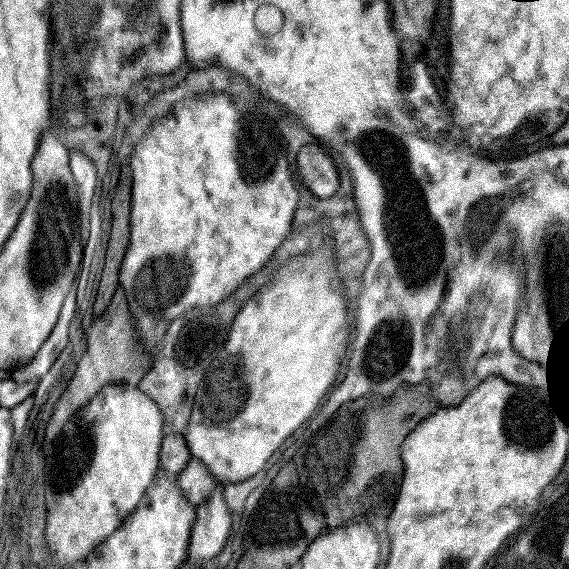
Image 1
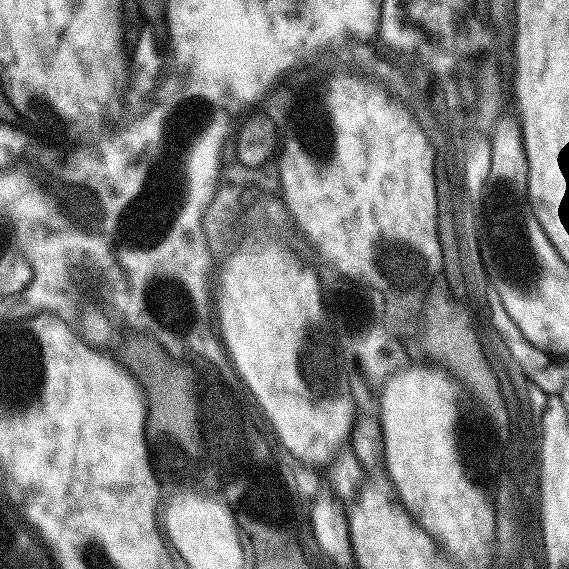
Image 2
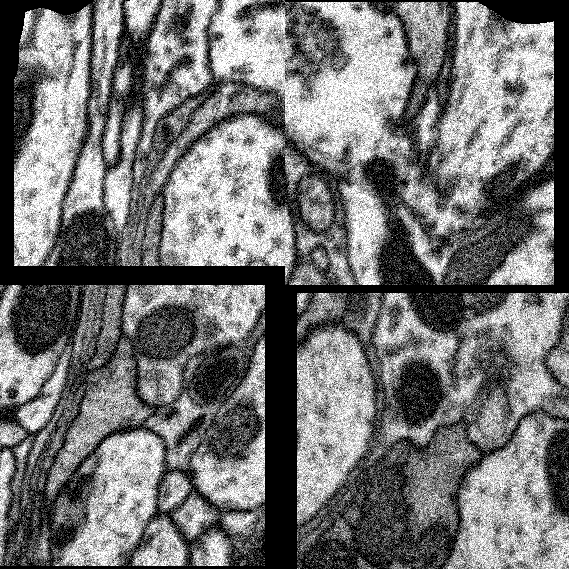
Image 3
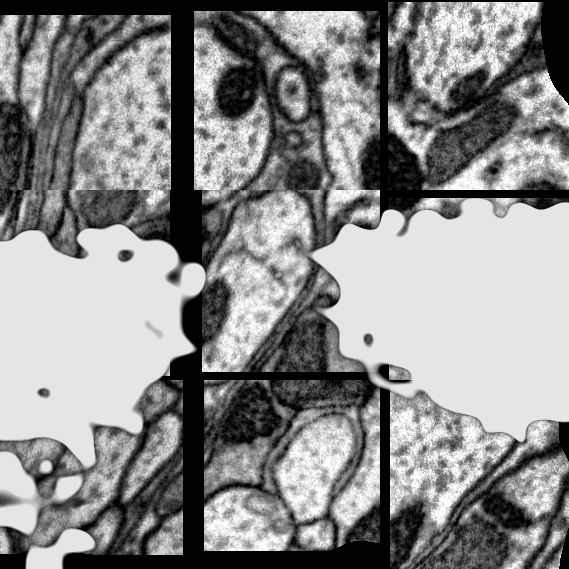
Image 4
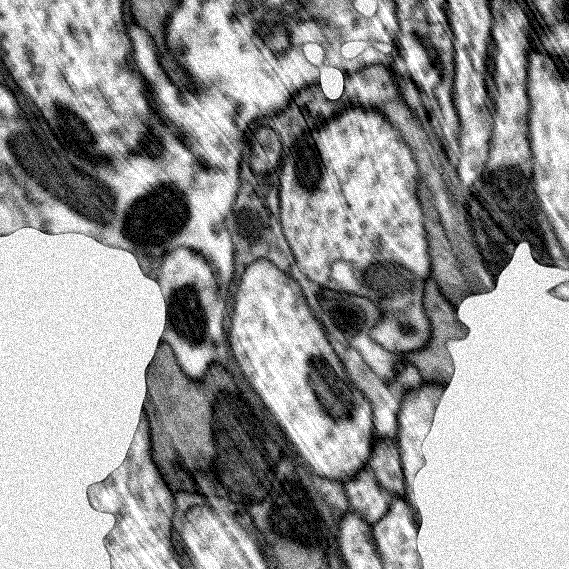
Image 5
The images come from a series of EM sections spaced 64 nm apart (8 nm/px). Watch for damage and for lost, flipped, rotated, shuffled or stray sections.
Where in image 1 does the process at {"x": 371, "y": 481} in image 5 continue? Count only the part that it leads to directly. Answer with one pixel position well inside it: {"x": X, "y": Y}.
{"x": 198, "y": 480}

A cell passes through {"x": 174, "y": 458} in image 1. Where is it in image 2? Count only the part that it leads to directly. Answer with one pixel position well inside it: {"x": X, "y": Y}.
{"x": 365, "y": 439}

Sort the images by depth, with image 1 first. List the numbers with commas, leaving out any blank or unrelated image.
1, 2, 3, 4, 5

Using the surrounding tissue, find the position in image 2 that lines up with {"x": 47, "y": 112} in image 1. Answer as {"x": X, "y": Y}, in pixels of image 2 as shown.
{"x": 513, "y": 99}

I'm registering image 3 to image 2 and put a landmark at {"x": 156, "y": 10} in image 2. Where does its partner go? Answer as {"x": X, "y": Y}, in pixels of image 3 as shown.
{"x": 425, "y": 69}

